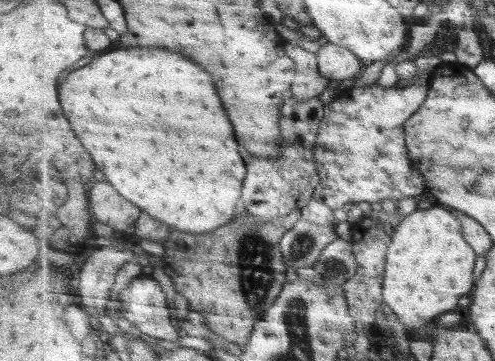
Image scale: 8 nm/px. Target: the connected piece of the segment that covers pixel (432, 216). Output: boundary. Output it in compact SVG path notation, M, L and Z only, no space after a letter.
M446 207L417 209L399 224L389 250L388 270L384 281L384 301L397 318L412 331L429 321L437 320L443 313L453 312L459 307L463 295L475 289L478 251L464 234L464 223Z

